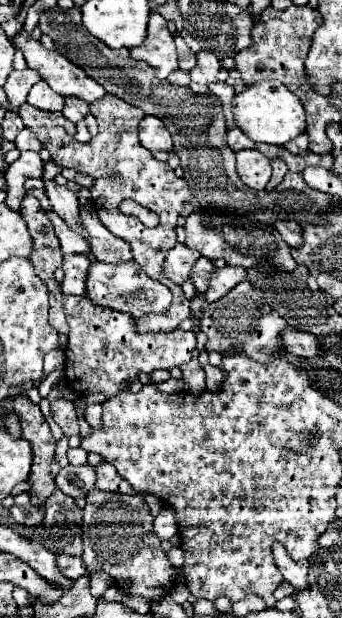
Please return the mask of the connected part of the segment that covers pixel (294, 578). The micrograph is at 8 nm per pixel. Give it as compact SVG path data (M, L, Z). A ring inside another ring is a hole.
M273 545L273 557L275 557L275 565L279 567L287 583L291 583L297 591L309 589L309 579L307 579L309 561L291 561L283 545Z

